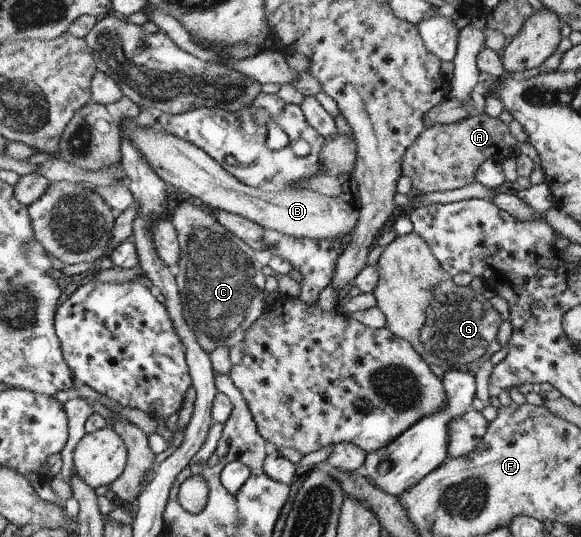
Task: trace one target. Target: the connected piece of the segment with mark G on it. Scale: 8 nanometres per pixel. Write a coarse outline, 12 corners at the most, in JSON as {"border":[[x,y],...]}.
{"border":[[426,240],[377,262],[386,328],[429,366],[477,372],[502,316],[454,284]]}

